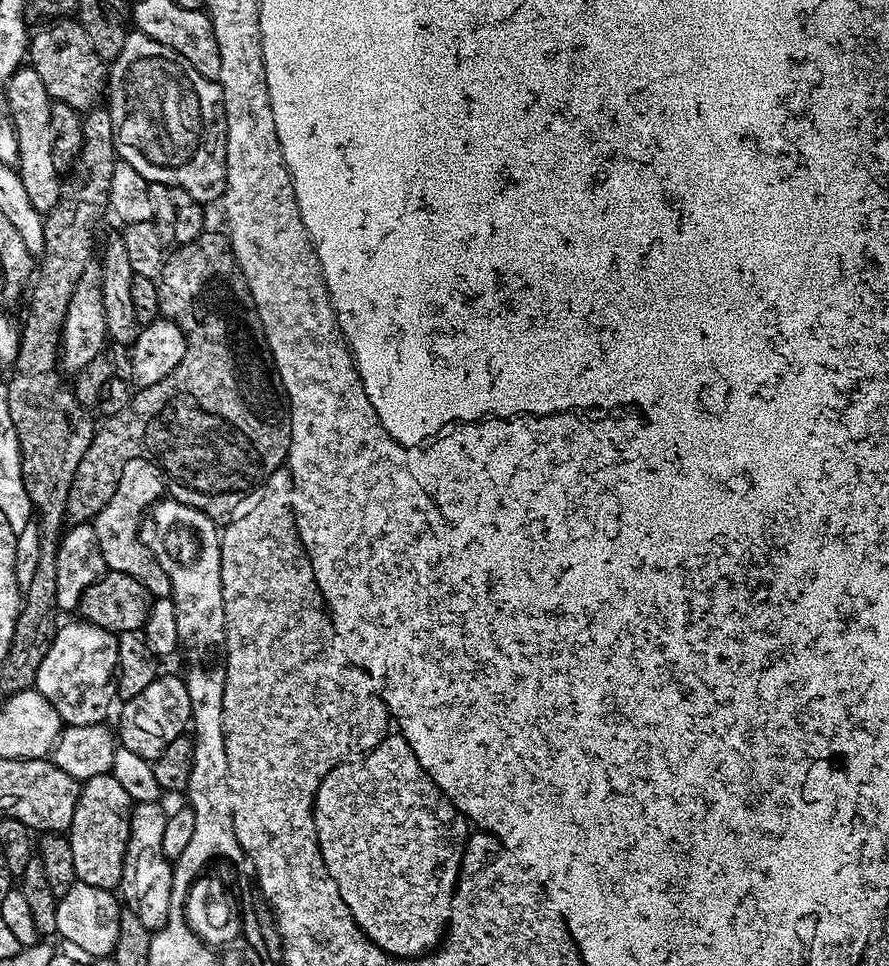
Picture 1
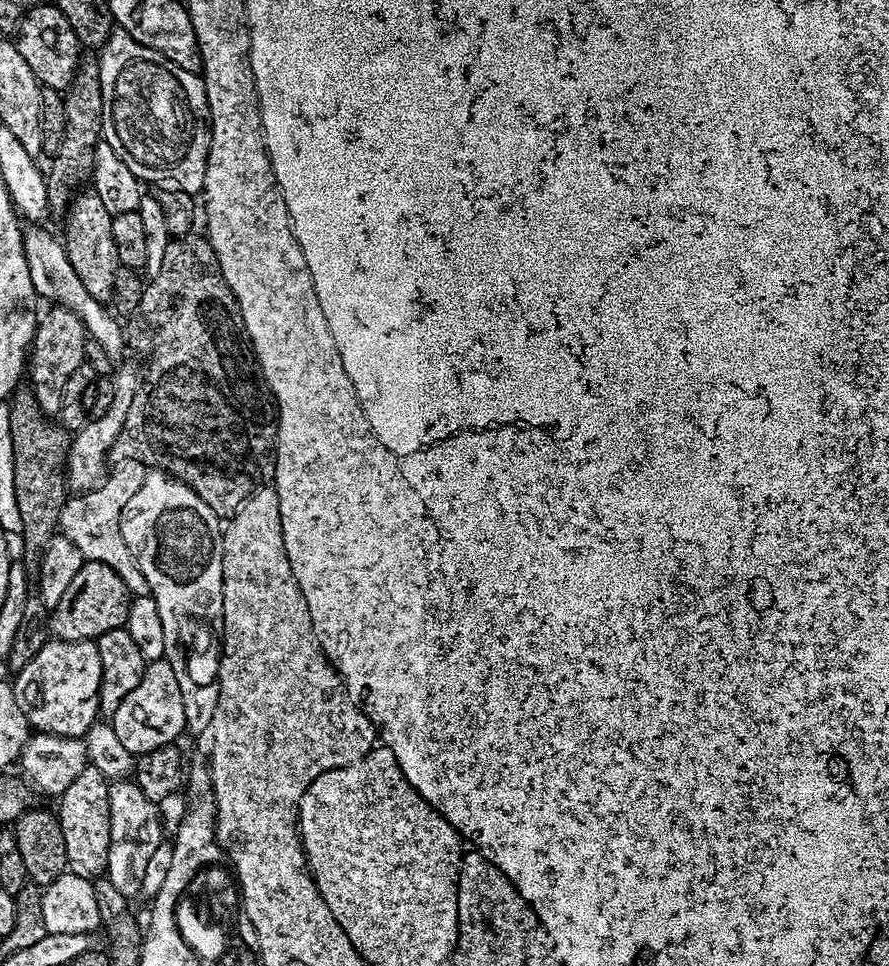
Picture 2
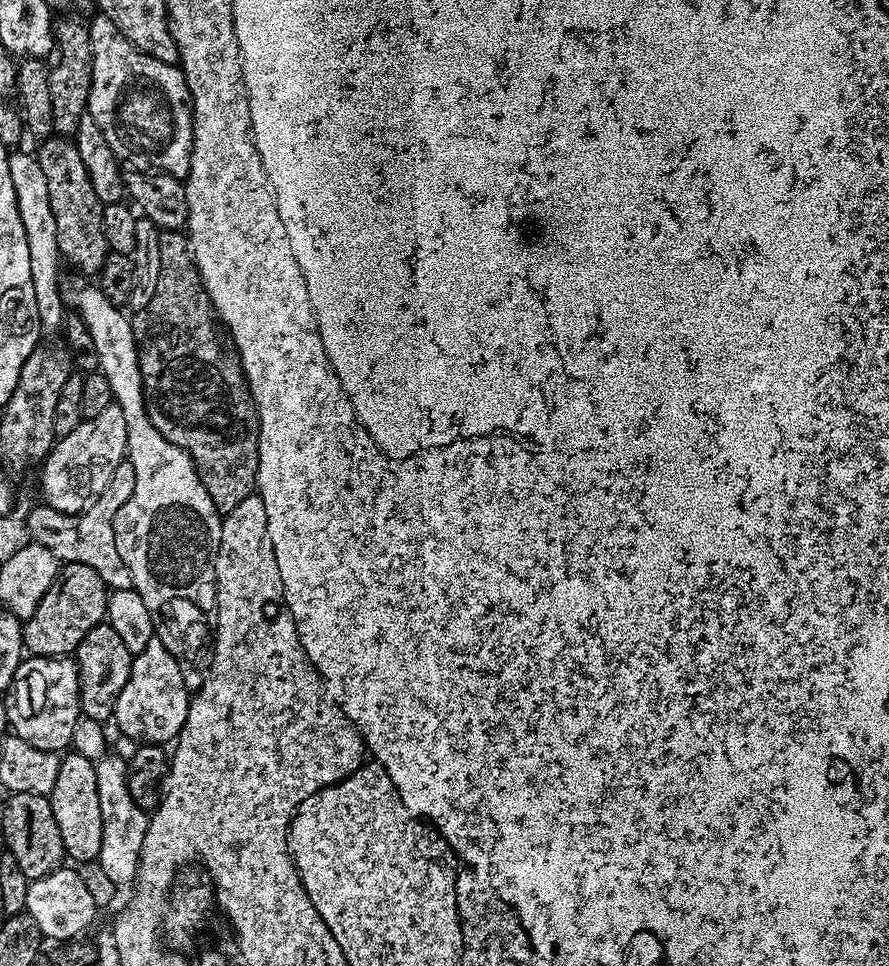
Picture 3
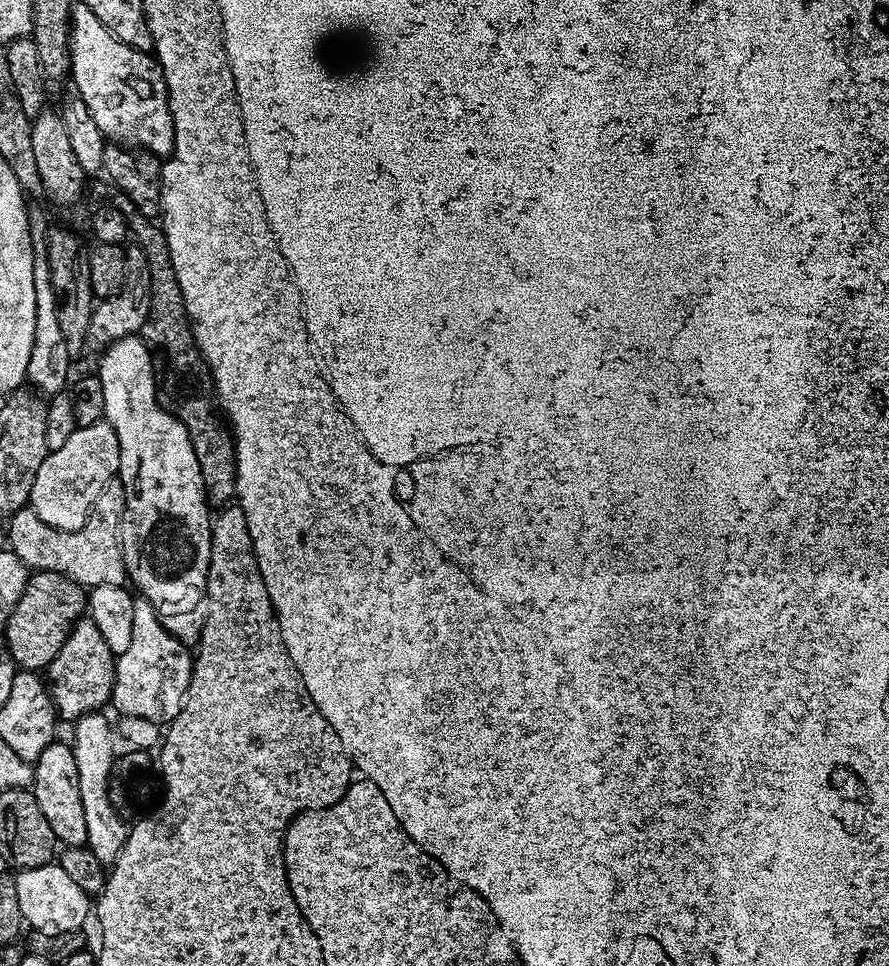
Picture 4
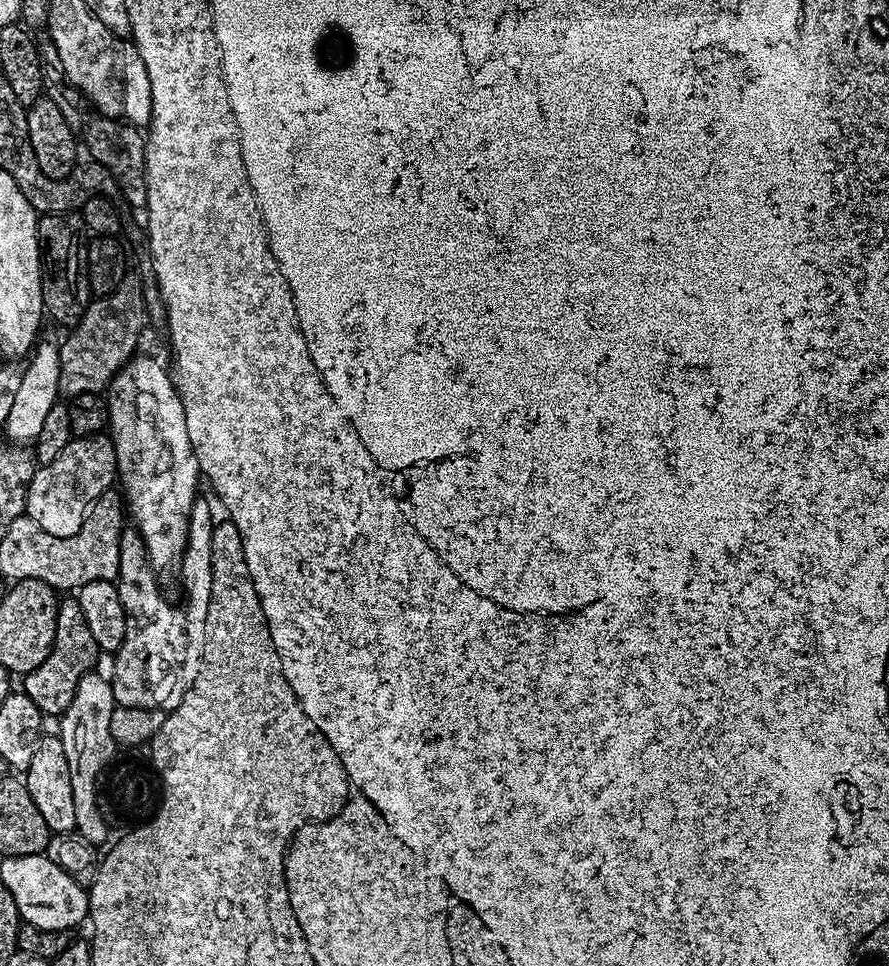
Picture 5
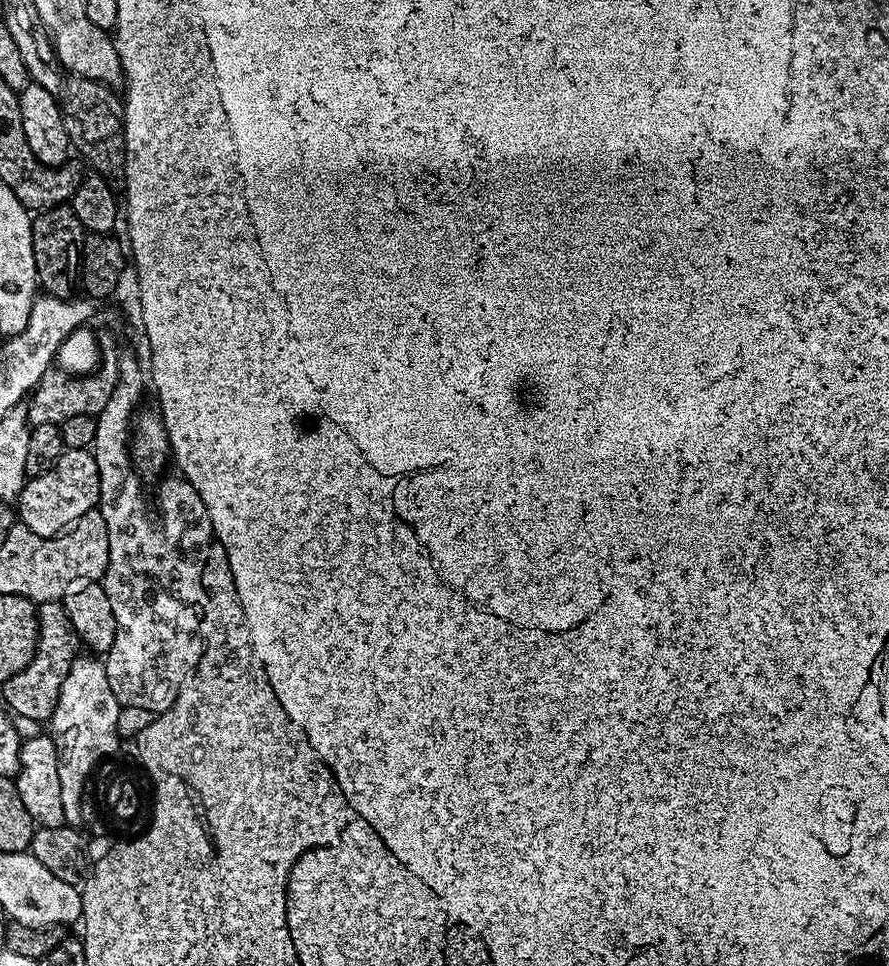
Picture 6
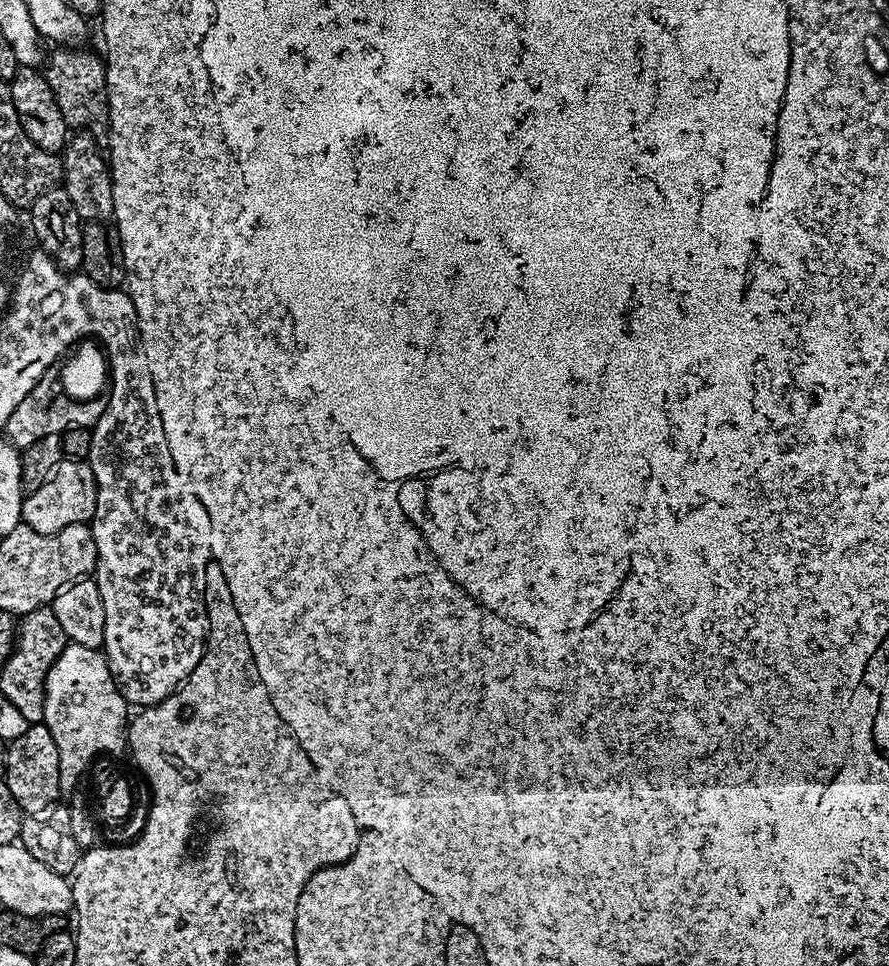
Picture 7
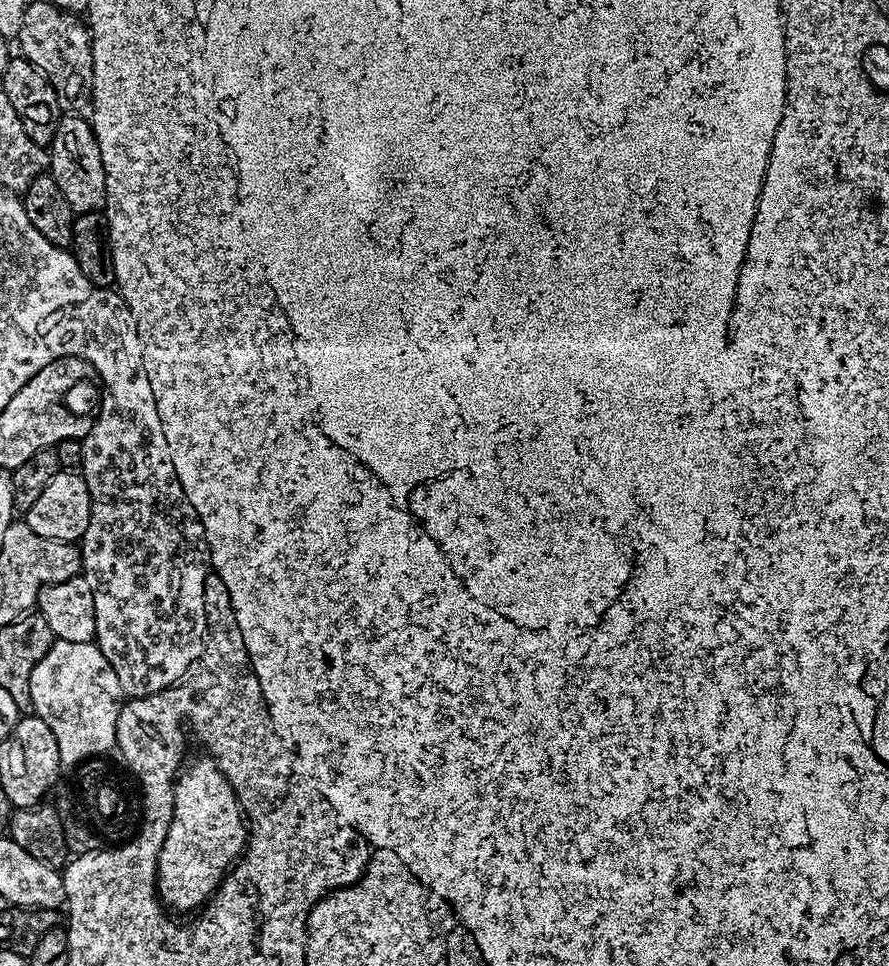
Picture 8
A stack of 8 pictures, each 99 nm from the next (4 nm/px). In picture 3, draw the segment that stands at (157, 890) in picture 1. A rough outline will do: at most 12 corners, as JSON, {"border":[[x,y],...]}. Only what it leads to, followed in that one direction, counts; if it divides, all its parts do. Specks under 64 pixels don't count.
{"border":[[125,761],[94,764],[110,882],[132,884],[149,817],[127,788]]}

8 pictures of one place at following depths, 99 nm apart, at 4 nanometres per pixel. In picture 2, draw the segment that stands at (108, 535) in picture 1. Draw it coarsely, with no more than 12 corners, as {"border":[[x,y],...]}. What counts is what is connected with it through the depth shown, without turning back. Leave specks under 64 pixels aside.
{"border":[[137,460],[111,465],[72,494],[59,531],[84,555],[149,595],[122,538],[120,519],[144,481]]}

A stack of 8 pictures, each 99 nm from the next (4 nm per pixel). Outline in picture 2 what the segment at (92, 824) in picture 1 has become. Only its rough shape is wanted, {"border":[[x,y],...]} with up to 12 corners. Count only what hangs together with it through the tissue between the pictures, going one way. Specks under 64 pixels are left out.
{"border":[[87,767],[58,797],[67,871],[108,871],[110,780]]}

